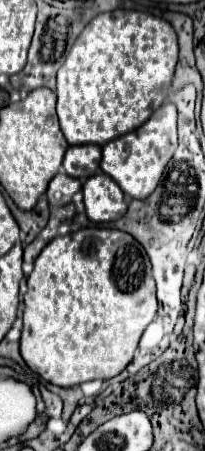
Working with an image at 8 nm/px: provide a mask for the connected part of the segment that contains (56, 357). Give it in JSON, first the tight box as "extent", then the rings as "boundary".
{"extent":[20,227,156,387],"boundary":[[[96,227],[78,229],[64,237],[52,239],[34,261],[34,271],[28,277],[28,291],[24,295],[24,329],[22,329],[22,337],[20,337],[20,353],[22,353],[22,359],[26,361],[26,365],[52,385],[74,387],[74,385],[80,385],[80,383],[92,381],[92,379],[104,381],[104,379],[118,375],[132,361],[132,355],[138,347],[138,339],[142,337],[144,329],[152,323],[154,317],[156,317],[156,285],[154,285],[150,261],[148,261],[144,247],[132,235],[118,231],[118,229],[96,229]]]}

